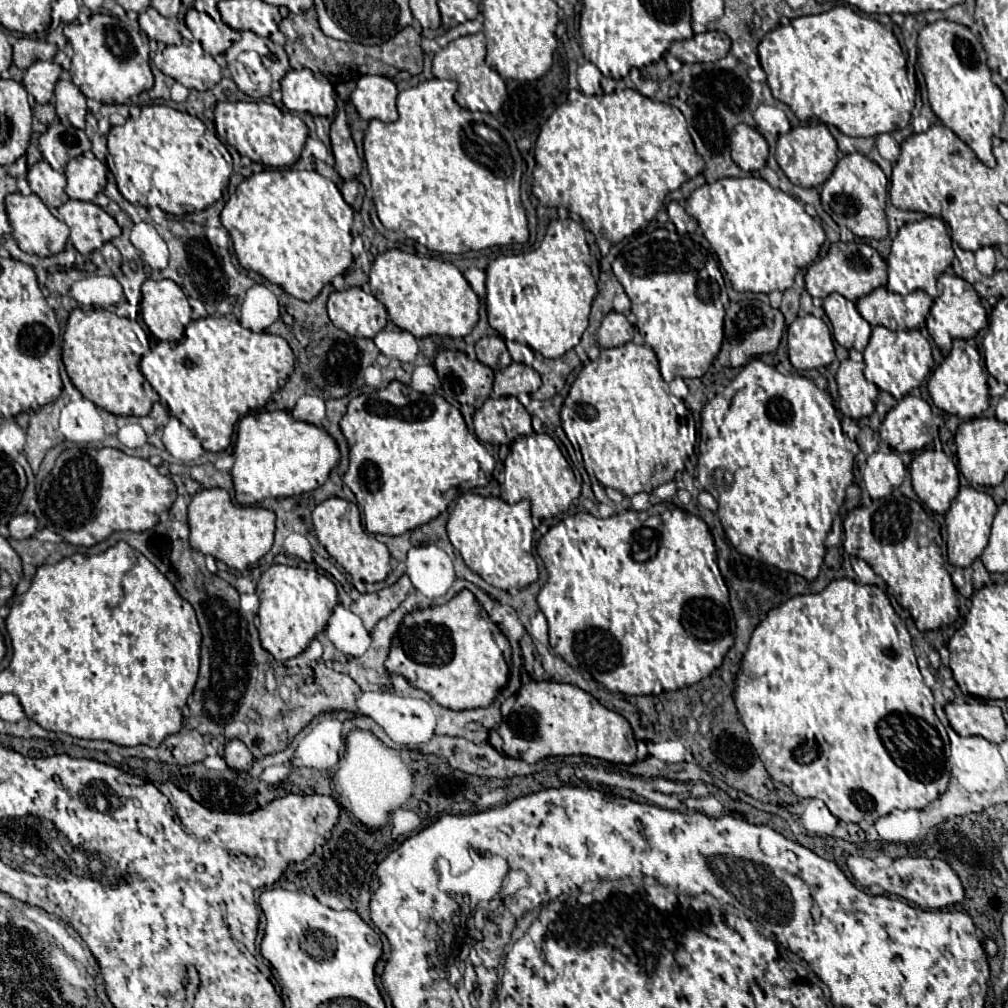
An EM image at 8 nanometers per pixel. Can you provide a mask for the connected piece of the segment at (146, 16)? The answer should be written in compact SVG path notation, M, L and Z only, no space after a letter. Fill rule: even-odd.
M147 8L139 16L139 26L149 36L149 40L163 44L181 44L181 34L175 24L169 18L161 16L155 8Z

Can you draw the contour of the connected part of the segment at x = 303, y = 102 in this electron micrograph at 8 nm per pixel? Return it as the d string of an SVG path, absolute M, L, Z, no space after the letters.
M289 70L281 80L283 104L293 112L311 112L313 116L333 118L333 86L321 72Z

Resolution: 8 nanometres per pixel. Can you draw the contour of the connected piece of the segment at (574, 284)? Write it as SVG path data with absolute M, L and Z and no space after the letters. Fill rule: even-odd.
M551 220L541 246L531 252L503 254L489 262L485 304L489 324L505 340L527 344L545 358L559 358L575 348L587 328L597 283L589 260L585 230L579 222Z

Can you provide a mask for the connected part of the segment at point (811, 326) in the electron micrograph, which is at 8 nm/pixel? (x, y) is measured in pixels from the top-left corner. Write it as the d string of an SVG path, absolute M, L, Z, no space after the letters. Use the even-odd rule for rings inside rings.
M811 314L799 316L789 328L789 360L797 370L829 366L835 360L835 346L827 324Z

